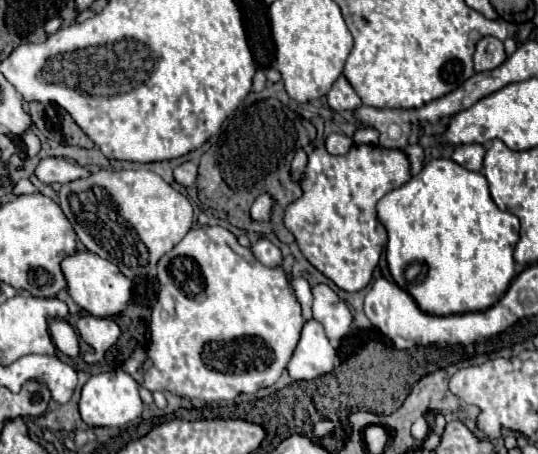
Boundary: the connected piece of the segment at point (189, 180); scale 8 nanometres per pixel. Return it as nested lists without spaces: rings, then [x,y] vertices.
[[[183,162],[173,170],[173,176],[183,186],[195,186],[197,180],[197,166],[193,162]]]

